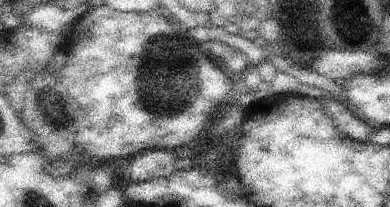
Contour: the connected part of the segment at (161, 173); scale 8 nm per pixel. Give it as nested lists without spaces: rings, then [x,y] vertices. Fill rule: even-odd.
[[[152,149],[136,155],[136,159],[130,165],[130,179],[136,181],[150,181],[150,179],[170,179],[178,169],[176,169],[176,157],[172,151],[164,149]]]

